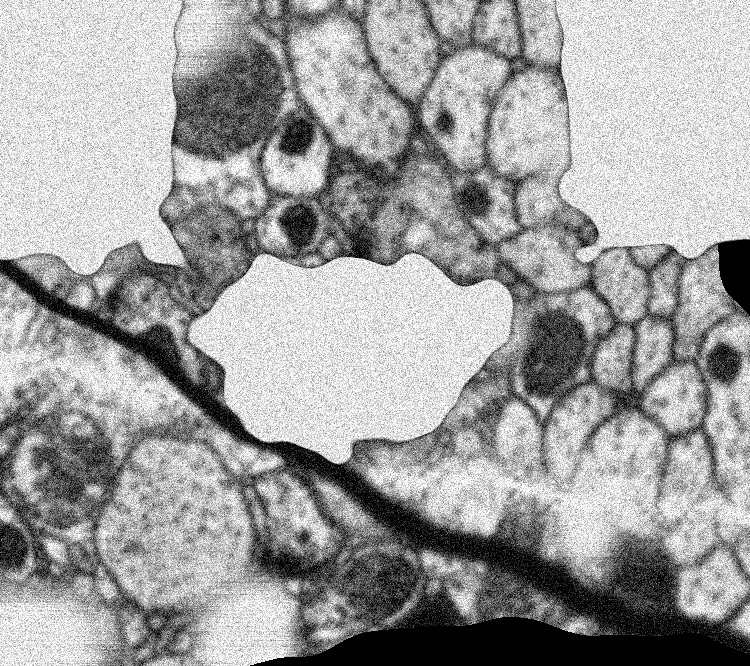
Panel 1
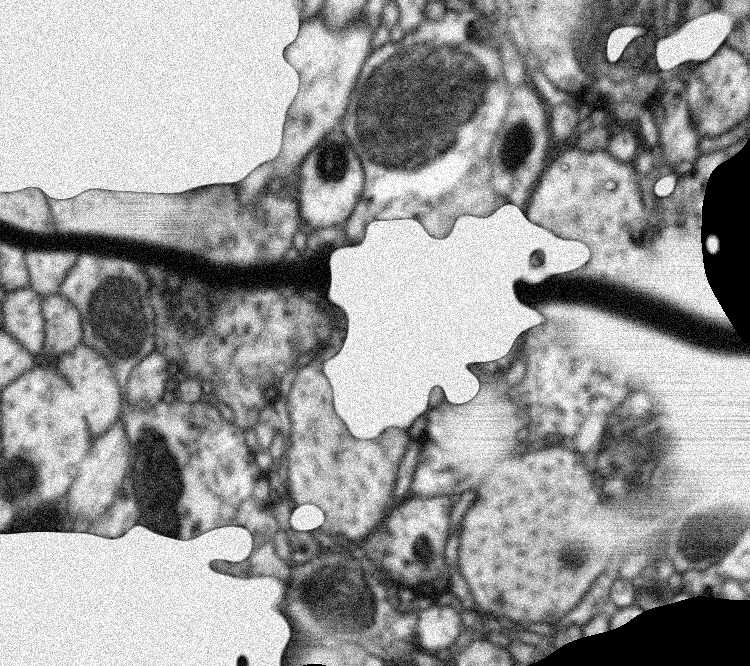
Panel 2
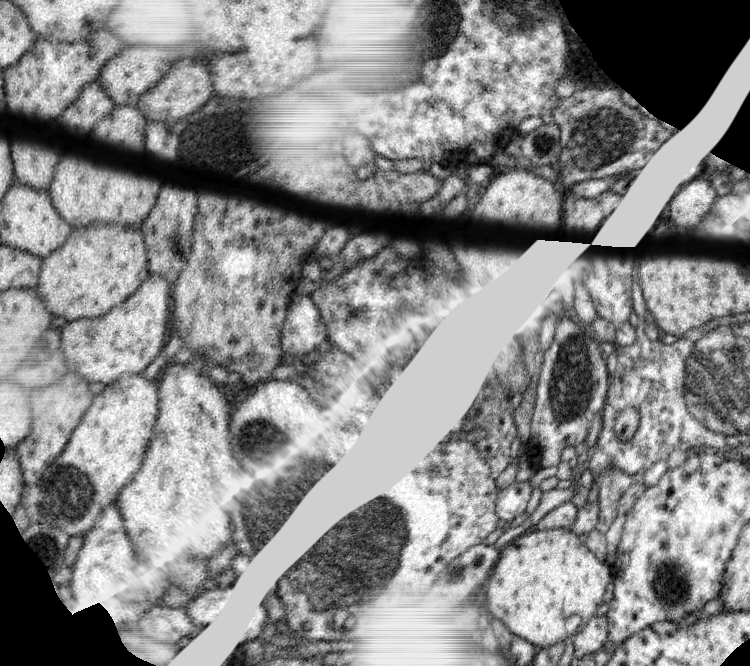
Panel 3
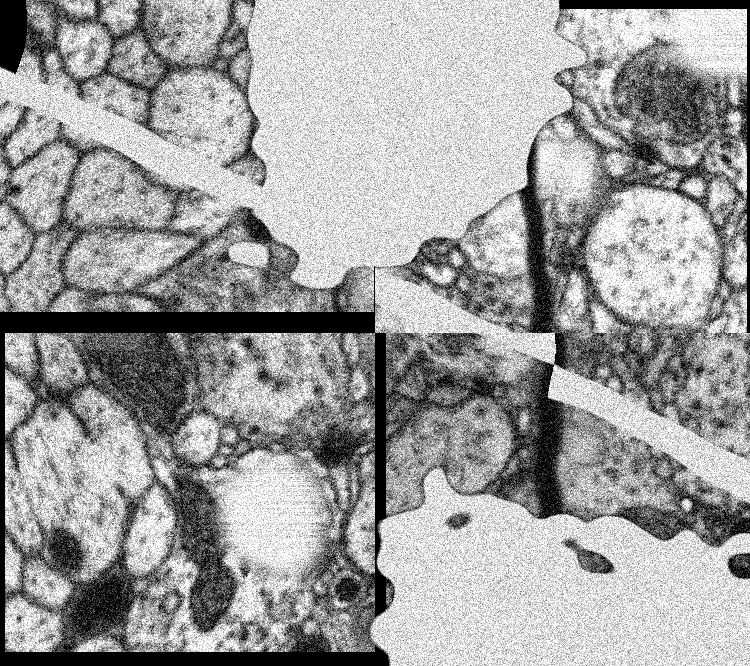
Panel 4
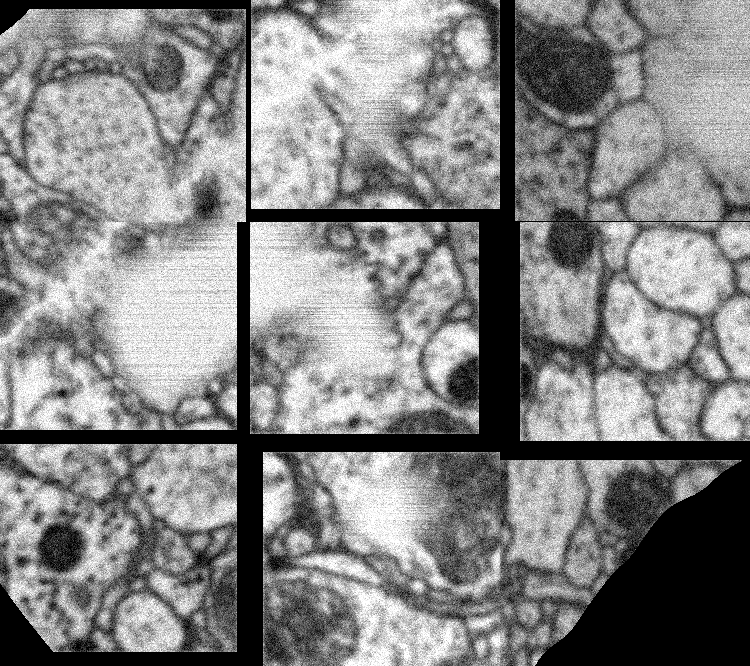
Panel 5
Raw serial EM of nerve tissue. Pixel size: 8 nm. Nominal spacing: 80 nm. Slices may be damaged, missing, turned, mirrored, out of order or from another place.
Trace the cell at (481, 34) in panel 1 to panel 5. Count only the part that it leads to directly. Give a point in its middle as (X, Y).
(706, 360)

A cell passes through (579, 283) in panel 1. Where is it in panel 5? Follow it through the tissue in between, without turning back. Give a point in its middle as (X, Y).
(628, 142)

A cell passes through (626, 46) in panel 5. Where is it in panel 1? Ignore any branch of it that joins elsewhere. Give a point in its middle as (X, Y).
(612, 366)

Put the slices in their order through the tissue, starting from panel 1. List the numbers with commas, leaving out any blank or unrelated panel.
1, 2, 3, 4, 5

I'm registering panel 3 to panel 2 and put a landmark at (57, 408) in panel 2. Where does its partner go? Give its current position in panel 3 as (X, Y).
(260, 21)

